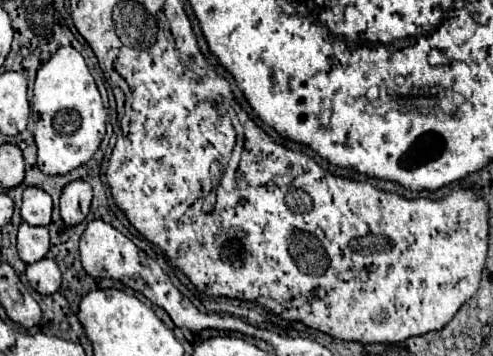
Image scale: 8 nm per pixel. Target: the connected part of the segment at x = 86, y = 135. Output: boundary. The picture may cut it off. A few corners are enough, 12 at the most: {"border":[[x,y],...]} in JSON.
{"border":[[61,46],[37,70],[37,166],[91,160],[107,112],[83,56]]}

